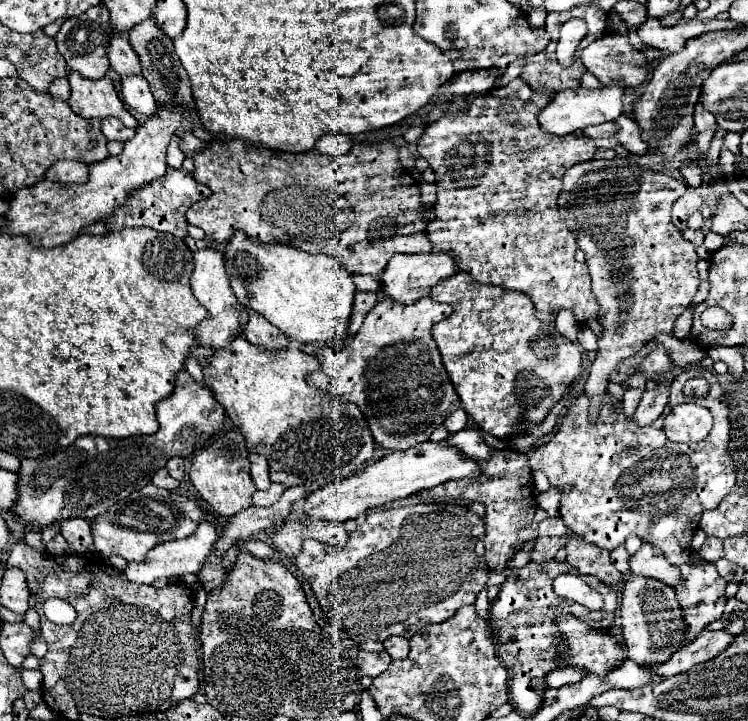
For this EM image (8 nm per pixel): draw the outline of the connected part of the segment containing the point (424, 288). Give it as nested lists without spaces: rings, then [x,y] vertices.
[[[428,252],[428,254],[396,254],[388,260],[382,278],[378,280],[384,286],[384,292],[388,298],[402,302],[402,304],[412,304],[424,296],[428,296],[430,288],[438,284],[444,278],[450,278],[458,272],[456,268],[456,258],[452,252]]]

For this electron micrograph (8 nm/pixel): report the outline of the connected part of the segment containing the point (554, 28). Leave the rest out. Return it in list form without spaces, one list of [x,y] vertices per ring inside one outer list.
[[[550,12],[548,18],[546,18],[546,30],[548,32],[558,32],[558,28],[566,22],[566,12],[564,14],[556,14],[556,12]]]

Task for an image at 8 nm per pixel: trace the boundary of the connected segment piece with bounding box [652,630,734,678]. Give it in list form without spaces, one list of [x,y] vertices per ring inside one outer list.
[[[702,632],[696,640],[688,642],[686,646],[682,646],[666,664],[654,664],[652,670],[656,670],[656,674],[660,674],[662,678],[670,678],[676,674],[682,674],[686,670],[690,670],[696,664],[708,662],[710,658],[714,658],[720,650],[724,650],[728,646],[728,642],[732,642],[732,634],[730,632]]]

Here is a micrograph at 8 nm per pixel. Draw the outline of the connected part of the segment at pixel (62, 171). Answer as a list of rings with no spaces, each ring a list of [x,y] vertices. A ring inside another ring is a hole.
[[[60,160],[46,172],[46,178],[60,184],[84,184],[88,182],[88,164],[80,160]]]

